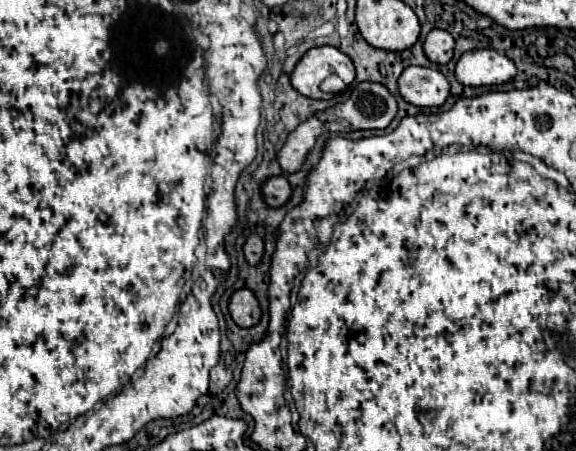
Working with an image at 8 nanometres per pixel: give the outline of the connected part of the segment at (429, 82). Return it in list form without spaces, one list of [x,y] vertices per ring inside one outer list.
[[[411,66],[405,68],[399,78],[399,92],[403,100],[419,108],[443,106],[449,96],[449,82],[435,68]]]

